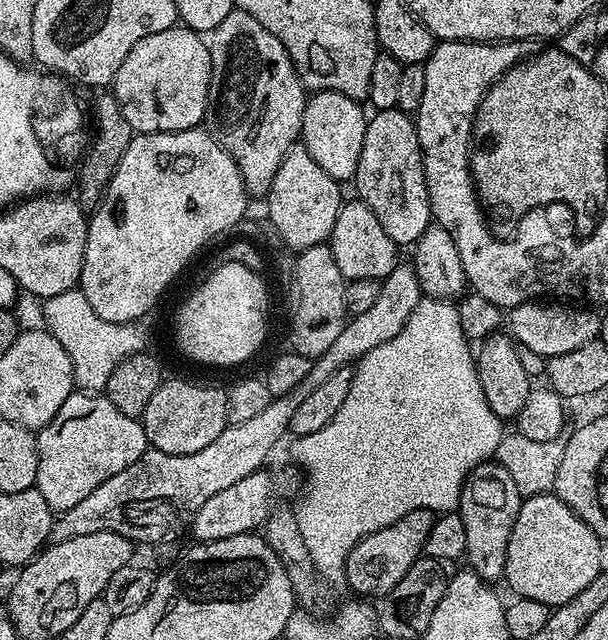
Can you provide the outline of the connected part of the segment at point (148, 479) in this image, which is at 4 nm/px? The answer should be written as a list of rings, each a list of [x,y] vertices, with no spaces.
[[[399,262],[394,265],[392,274],[380,283],[380,295],[376,303],[364,314],[350,316],[344,330],[332,346],[324,354],[320,354],[311,363],[308,378],[294,392],[287,396],[276,396],[270,399],[268,406],[256,414],[256,418],[248,418],[248,422],[239,424],[227,423],[226,429],[216,438],[216,442],[208,442],[204,450],[196,450],[196,454],[169,456],[163,452],[148,450],[128,470],[120,470],[120,474],[112,474],[108,482],[100,482],[88,498],[76,502],[72,510],[61,513],[50,528],[50,544],[68,542],[68,538],[80,538],[84,534],[110,532],[110,524],[122,524],[122,508],[126,508],[126,500],[146,500],[146,496],[170,496],[178,508],[194,508],[200,510],[212,494],[220,494],[220,490],[232,486],[232,482],[240,482],[240,478],[248,478],[248,474],[259,471],[262,464],[270,456],[270,451],[278,444],[278,439],[287,435],[292,410],[325,382],[338,368],[345,368],[351,362],[361,360],[363,354],[376,346],[384,346],[388,338],[396,338],[400,330],[404,330],[404,322],[408,322],[416,306],[424,299],[422,287],[418,285],[418,275],[410,262]]]

